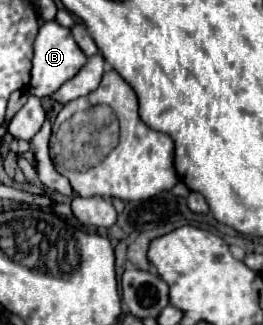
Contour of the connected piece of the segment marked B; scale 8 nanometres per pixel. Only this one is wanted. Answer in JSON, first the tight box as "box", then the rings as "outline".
{"box":[30,22,86,98],"outline":[[[46,22],[34,42],[34,62],[32,62],[32,80],[30,80],[30,92],[38,98],[52,96],[64,82],[68,82],[76,72],[86,64],[84,52],[78,48],[78,44],[72,38],[72,32],[58,22]]]}

